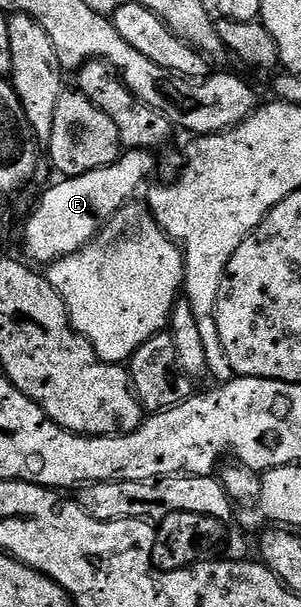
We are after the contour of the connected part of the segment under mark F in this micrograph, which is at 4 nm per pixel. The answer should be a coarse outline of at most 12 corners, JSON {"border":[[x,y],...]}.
{"border":[[126,150],[62,178],[23,231],[24,256],[78,253],[154,175],[158,158]]}

